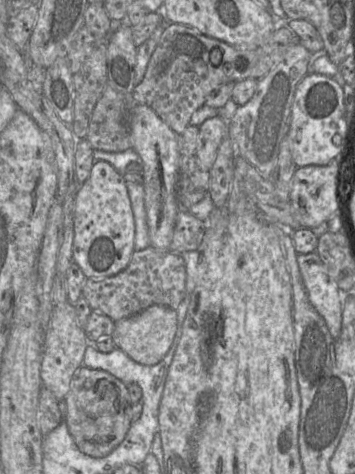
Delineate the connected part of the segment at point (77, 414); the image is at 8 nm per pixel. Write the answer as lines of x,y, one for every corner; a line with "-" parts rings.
81,366
64,398
66,424
78,449
93,458
110,454
125,438
131,427
128,387
112,374

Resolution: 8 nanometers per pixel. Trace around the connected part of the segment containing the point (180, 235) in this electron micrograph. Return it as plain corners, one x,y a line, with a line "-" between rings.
181,209
176,218
169,251
181,254
198,250
206,232
206,223

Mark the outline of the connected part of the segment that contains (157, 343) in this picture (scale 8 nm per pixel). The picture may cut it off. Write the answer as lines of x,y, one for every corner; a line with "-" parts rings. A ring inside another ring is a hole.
151,305
140,313
117,321
112,334
115,346
135,362
146,366
159,363
167,354
177,333
177,312
175,309

